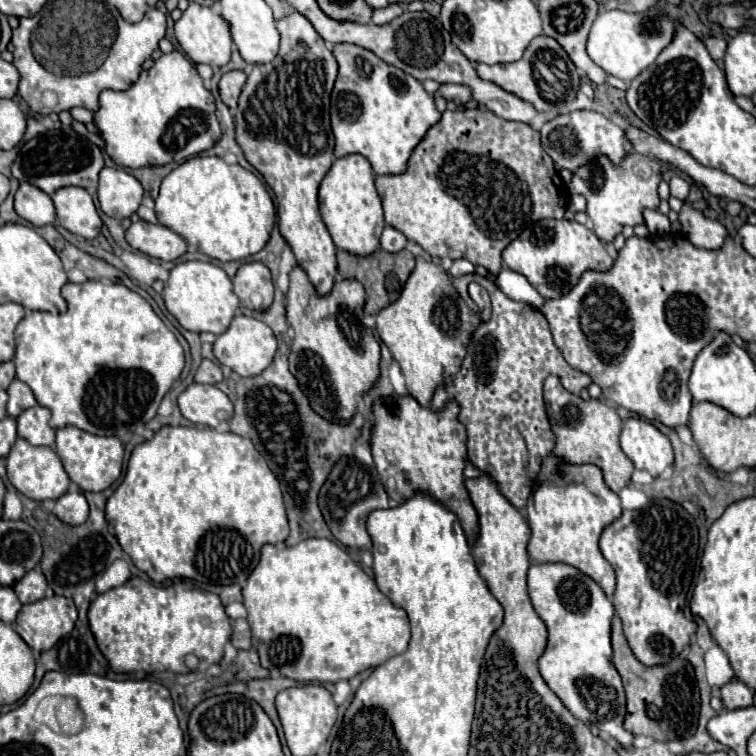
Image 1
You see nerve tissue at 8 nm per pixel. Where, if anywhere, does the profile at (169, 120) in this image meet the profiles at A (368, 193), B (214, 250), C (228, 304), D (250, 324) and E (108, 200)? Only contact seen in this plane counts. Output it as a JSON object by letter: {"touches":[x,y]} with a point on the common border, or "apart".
{"A":"apart","B":{"touches":[186,159]},"C":"apart","D":"apart","E":{"touches":[121,167]}}

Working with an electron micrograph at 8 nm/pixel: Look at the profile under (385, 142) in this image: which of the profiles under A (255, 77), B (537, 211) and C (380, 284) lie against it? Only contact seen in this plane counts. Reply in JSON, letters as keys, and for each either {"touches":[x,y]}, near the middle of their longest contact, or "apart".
{"A":{"touches":[330,101]},"B":{"touches":[412,153]},"C":"apart"}

